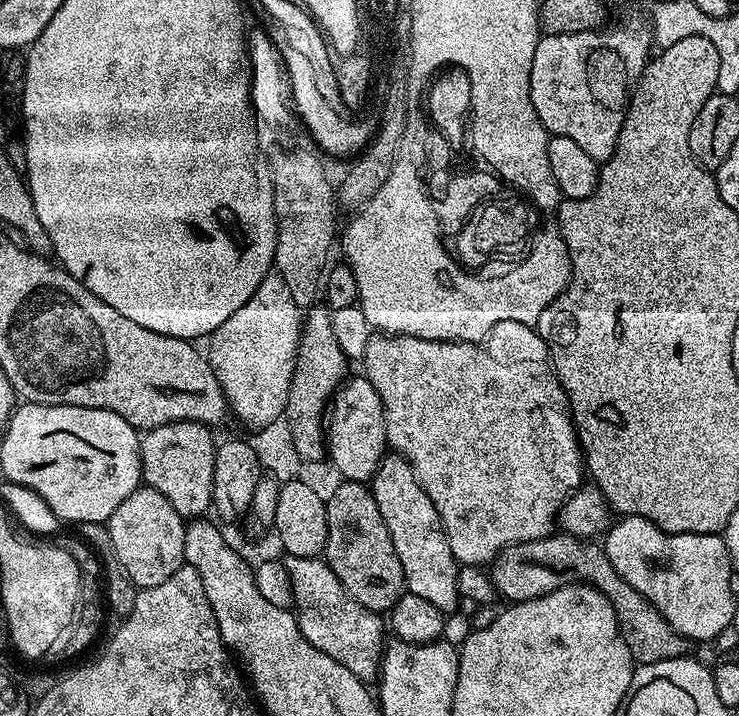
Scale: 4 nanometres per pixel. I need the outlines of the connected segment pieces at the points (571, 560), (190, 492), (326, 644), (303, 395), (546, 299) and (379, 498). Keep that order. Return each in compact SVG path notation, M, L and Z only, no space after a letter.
M549 534L541 540L531 540L521 544L512 544L508 548L502 549L497 554L496 559L490 564L490 577L493 587L501 597L505 596L505 601L515 602L517 600L533 600L539 596L550 594L567 584L590 584L596 588L610 602L610 606L616 615L616 621L620 627L622 638L630 650L633 661L637 665L653 664L654 662L666 662L670 658L682 658L689 655L690 641L682 633L676 632L670 622L659 612L657 608L649 602L634 586L630 586L614 570L614 566L604 553L603 547L599 543L588 538L570 536L567 534Z
M170 422L166 426L147 429L140 442L140 470L147 487L158 490L174 510L185 518L200 518L212 508L214 458L217 441L212 441L213 429L206 424Z
M285 555L282 560L290 574L292 587L292 603L296 625L302 630L306 642L313 644L322 654L334 658L354 678L372 682L379 677L380 661L384 655L386 639L386 624L375 612L368 612L338 582L334 570L330 570L327 560L311 556L298 558Z
M324 306L318 307L308 308L302 320L296 362L290 368L290 390L283 414L283 419L289 424L290 434L293 435L294 450L304 462L325 459L326 413L341 384L345 383L350 368L346 354L342 354L334 339L331 311Z
M398 178L397 180L389 179L383 186L382 190L378 190L378 194L374 194L374 198L365 200L360 205L356 216L348 225L343 225L342 235L339 237L338 244L344 247L344 252L350 259L350 267L354 274L354 282L358 286L358 294L356 299L362 314L366 314L366 322L370 322L370 326L377 333L385 336L413 336L422 340L454 340L457 342L480 342L487 336L498 322L522 322L523 324L535 325L540 317L540 312L546 310L546 306L550 306L550 302L554 302L554 298L558 298L558 294L564 292L564 287L570 282L570 274L572 273L572 263L566 254L566 242L560 234L560 229L550 230L548 235L549 242L540 244L536 252L532 252L532 260L528 260L528 264L524 264L524 268L520 268L520 272L516 272L516 276L508 276L508 280L496 280L496 284L488 284L488 300L492 300L492 304L496 304L496 308L487 308L480 305L480 284L476 284L476 280L468 280L468 276L464 276L464 272L456 272L456 264L452 264L452 260L448 260L448 256L444 256L444 252L440 252L440 244L436 244L436 226L432 224L432 211L423 208L423 205L414 199L414 189L409 180Z
M395 454L389 455L381 460L378 470L372 475L370 487L374 494L374 502L378 502L378 511L382 513L382 522L386 522L386 530L390 530L390 542L394 542L398 562L402 562L405 589L411 595L426 598L426 602L430 602L430 606L434 606L439 612L451 614L456 608L456 603L460 604L462 600L459 587L456 585L460 568L450 550L450 542L438 518L438 510L434 510L434 502L430 502L426 490L422 490L414 470L402 457Z

